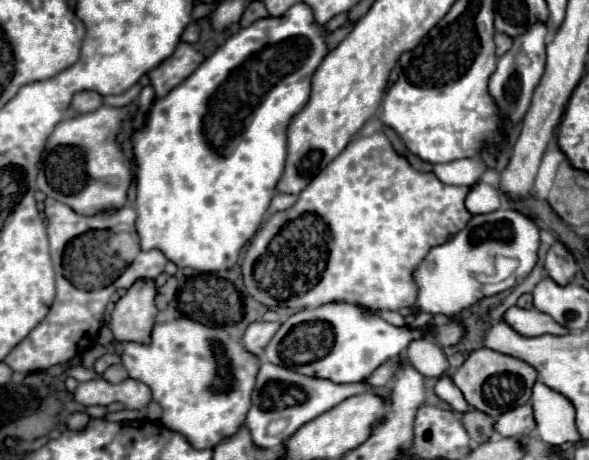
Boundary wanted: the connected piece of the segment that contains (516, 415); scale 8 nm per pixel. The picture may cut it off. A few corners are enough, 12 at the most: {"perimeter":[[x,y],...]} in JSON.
{"perimeter":[[531,404],[501,414],[495,430],[509,438],[535,432]]}

